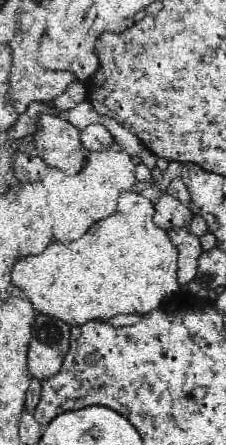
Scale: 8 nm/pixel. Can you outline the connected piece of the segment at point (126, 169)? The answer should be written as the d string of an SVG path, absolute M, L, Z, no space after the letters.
M101 150L101 152L89 152L85 156L83 168L77 174L63 174L58 172L58 168L47 166L47 173L41 180L33 182L43 182L45 188L49 188L49 206L53 210L53 220L55 220L55 238L57 240L77 240L81 238L97 220L105 220L117 210L117 198L121 192L131 190L135 184L135 162L125 150Z

